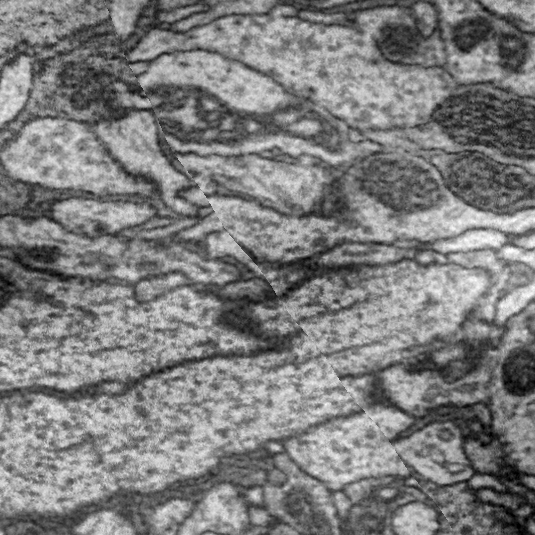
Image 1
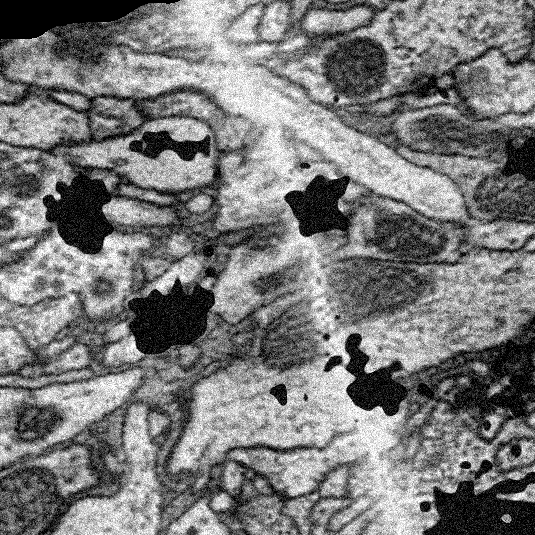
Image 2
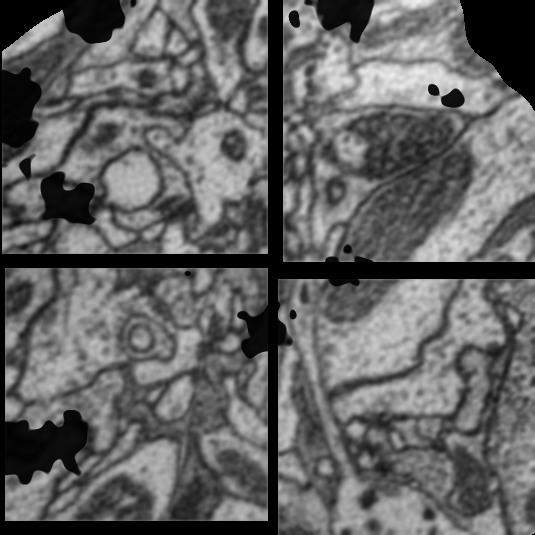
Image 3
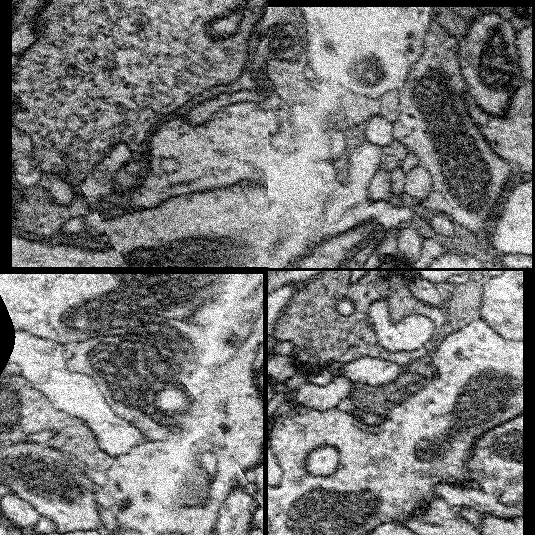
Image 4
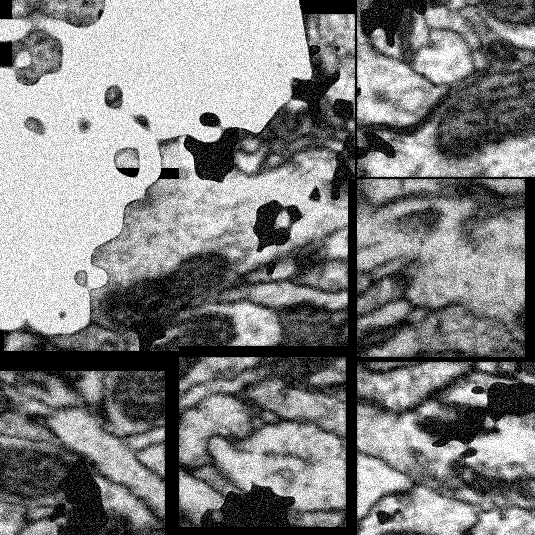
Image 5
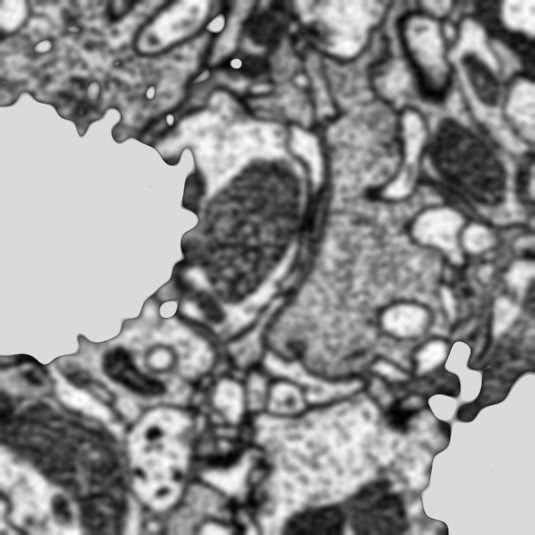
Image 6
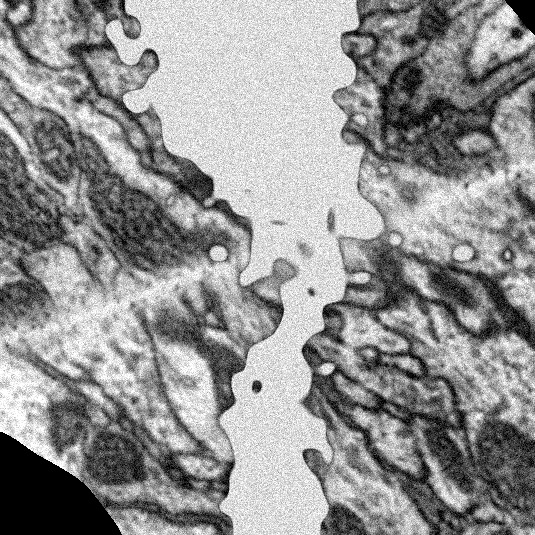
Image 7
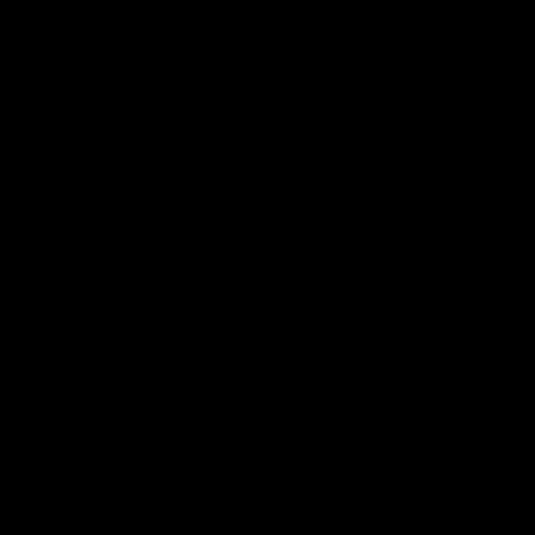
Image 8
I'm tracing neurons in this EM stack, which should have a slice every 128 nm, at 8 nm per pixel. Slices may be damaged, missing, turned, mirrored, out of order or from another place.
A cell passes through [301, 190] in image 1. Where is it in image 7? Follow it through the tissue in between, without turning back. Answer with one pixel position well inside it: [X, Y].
[364, 507]

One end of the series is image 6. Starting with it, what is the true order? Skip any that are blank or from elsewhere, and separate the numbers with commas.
6, 4, 3, 2, 5, 7, 1

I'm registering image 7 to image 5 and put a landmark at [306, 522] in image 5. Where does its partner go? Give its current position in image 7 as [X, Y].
[187, 444]

